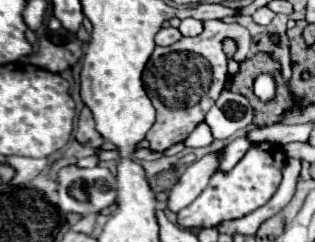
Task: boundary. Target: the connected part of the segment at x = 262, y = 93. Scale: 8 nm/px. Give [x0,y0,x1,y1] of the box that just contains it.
[253,74,277,102]

